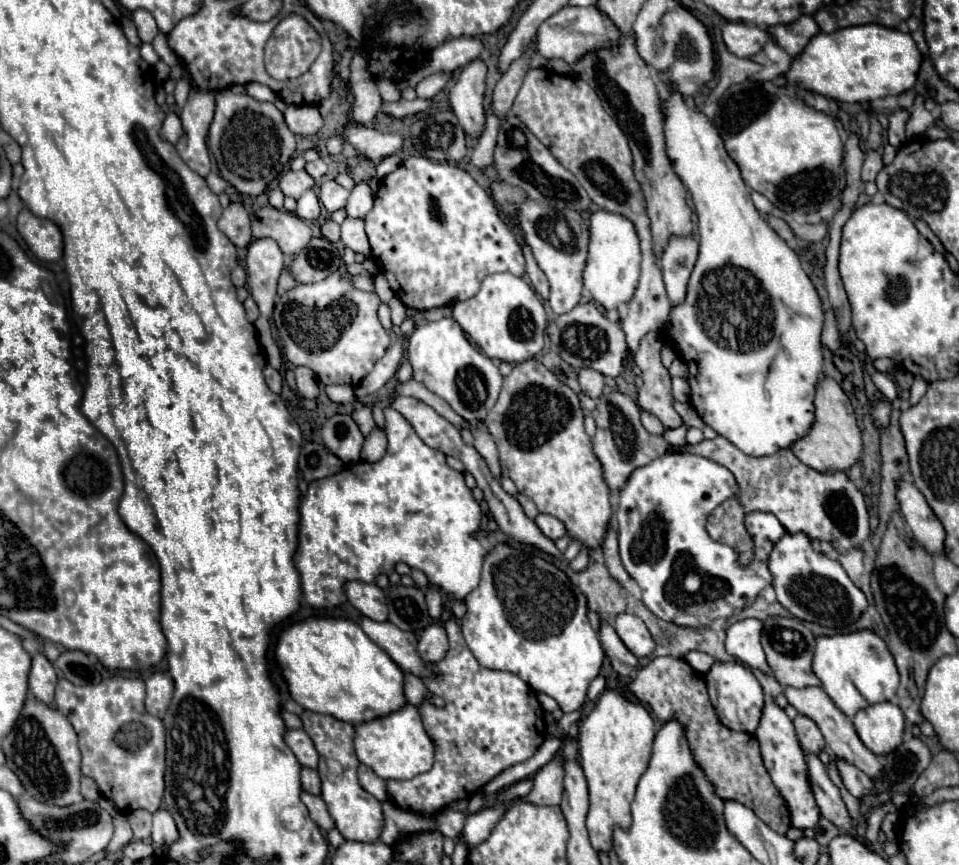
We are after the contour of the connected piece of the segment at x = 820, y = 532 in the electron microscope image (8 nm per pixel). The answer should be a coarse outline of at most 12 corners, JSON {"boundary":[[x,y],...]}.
{"boundary":[[718,436],[696,446],[738,494],[708,534],[744,552],[742,518],[772,512],[838,554],[870,538],[862,492],[790,450],[746,456]]}

